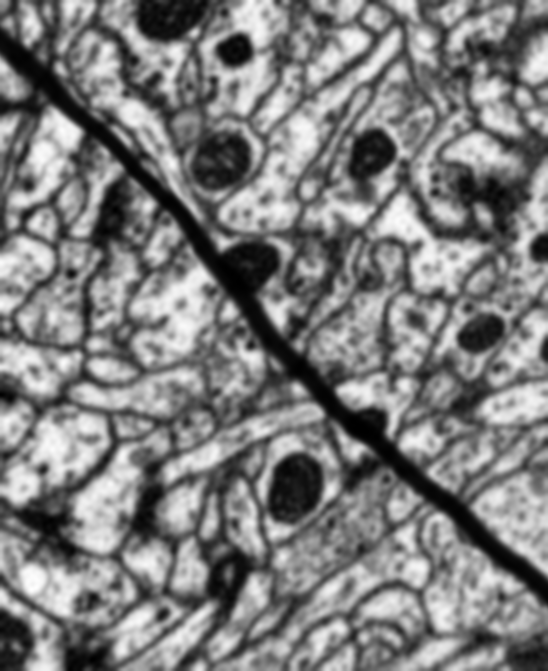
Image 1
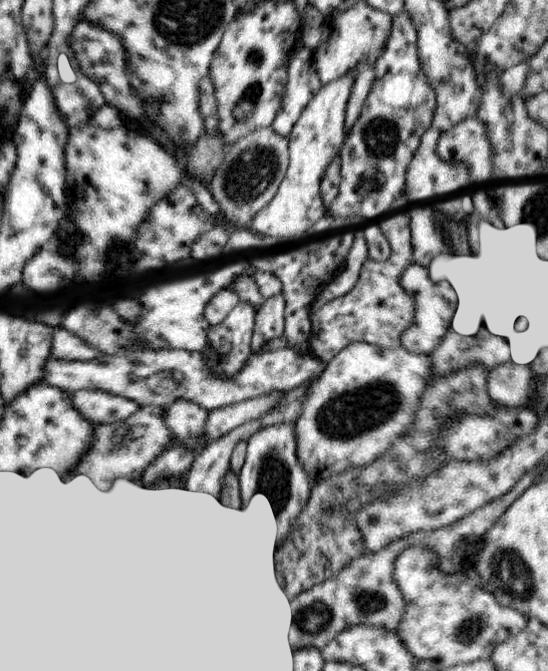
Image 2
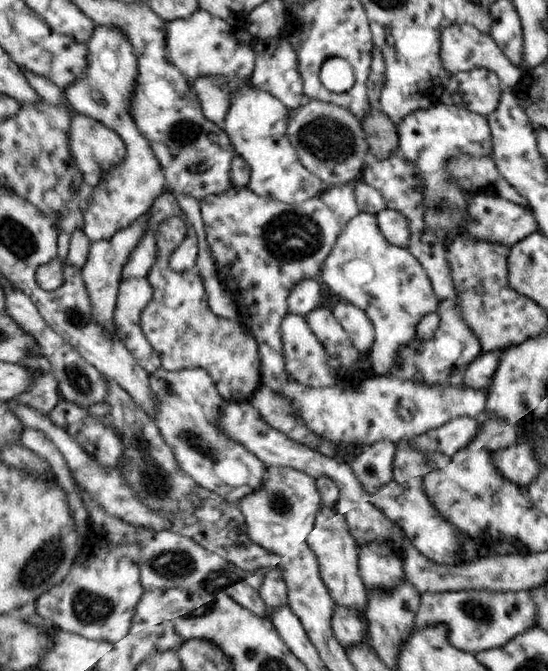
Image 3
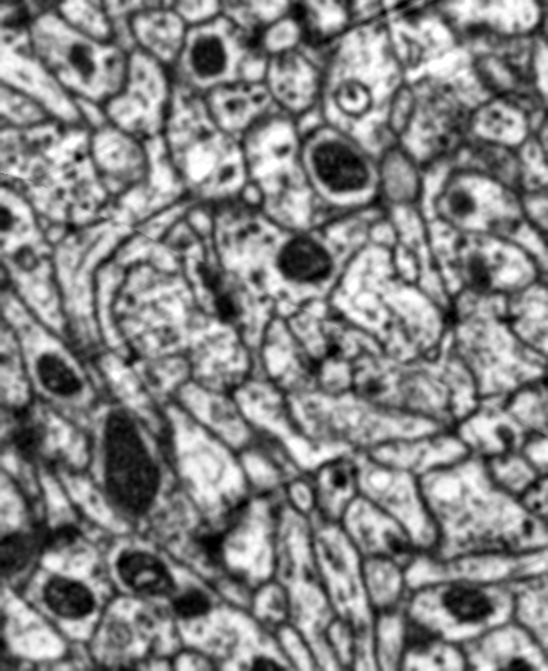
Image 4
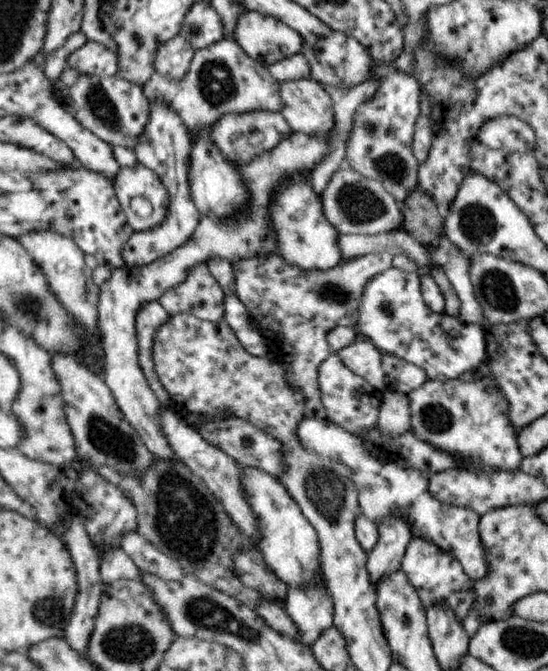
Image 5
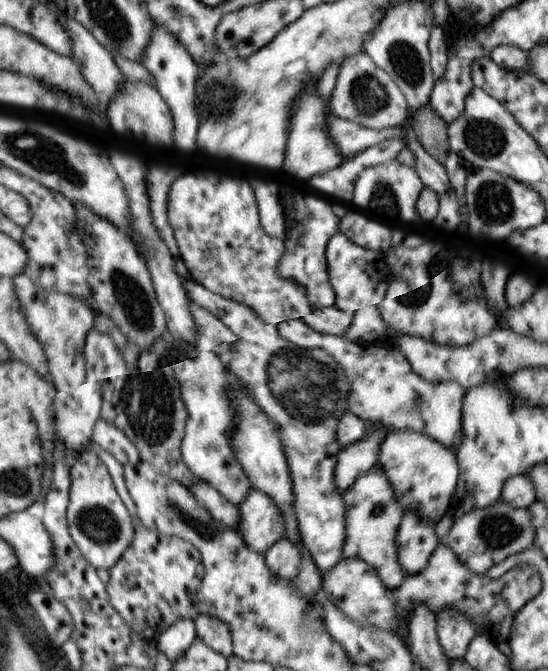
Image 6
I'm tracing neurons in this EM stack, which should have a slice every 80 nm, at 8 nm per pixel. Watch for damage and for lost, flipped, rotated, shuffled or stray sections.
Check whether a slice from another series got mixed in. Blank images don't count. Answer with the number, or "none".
none

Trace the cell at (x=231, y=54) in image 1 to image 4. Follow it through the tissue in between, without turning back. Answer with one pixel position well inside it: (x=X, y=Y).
(x=361, y=55)

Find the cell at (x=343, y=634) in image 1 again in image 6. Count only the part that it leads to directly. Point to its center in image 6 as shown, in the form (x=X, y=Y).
(x=211, y=632)

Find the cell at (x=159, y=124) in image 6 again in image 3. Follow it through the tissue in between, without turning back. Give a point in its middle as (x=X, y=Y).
(x=93, y=147)

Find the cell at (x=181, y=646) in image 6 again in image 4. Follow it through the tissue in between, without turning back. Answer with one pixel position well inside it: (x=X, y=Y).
(x=153, y=669)

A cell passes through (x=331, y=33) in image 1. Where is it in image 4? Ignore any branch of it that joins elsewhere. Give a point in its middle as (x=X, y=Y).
(x=214, y=54)

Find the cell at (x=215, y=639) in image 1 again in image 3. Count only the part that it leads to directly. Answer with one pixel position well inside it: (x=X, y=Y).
(x=286, y=623)

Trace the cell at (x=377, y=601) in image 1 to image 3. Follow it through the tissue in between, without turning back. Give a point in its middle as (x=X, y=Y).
(x=160, y=614)

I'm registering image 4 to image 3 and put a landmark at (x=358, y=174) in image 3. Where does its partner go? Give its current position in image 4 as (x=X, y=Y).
(x=372, y=202)

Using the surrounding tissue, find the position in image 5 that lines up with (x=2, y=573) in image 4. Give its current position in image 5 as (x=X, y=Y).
(x=58, y=625)

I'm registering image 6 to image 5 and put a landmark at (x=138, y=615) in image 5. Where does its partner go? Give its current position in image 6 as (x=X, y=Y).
(x=105, y=495)

